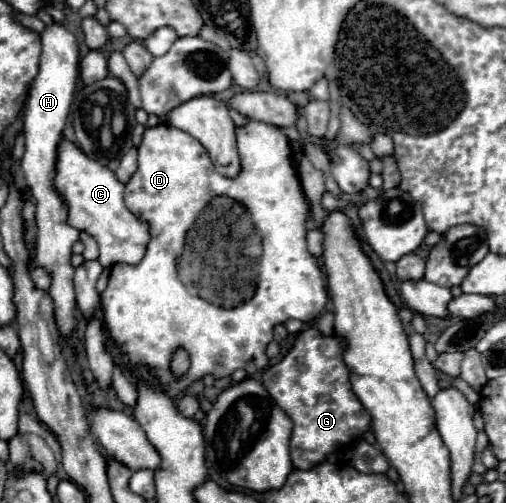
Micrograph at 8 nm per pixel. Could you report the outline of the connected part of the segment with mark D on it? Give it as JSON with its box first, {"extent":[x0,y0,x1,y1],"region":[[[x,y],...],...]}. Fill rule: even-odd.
{"extent":[100,121,328,399],"region":[[[248,121],[246,127],[238,127],[236,137],[242,159],[242,171],[238,177],[228,179],[214,169],[212,161],[208,159],[208,151],[192,135],[182,133],[180,129],[164,123],[150,127],[146,129],[142,145],[138,147],[138,169],[126,183],[124,203],[140,221],[150,225],[150,243],[140,263],[112,265],[108,287],[100,295],[100,307],[106,329],[122,353],[124,367],[132,371],[136,365],[146,365],[150,377],[154,377],[160,383],[160,391],[166,393],[170,399],[176,399],[184,389],[188,389],[194,381],[198,381],[204,375],[222,379],[232,375],[236,369],[244,369],[248,375],[264,371],[270,363],[270,359],[266,359],[266,347],[272,341],[272,329],[280,323],[286,323],[288,319],[300,319],[302,323],[312,323],[322,313],[328,301],[324,273],[318,261],[306,249],[304,223],[306,217],[310,215],[310,209],[304,201],[304,193],[292,165],[290,157],[292,151],[288,137],[278,127],[260,121]],[[218,195],[226,195],[232,199],[232,243],[226,243],[226,261],[224,261],[226,275],[220,277],[222,279],[220,301],[214,301],[214,305],[218,307],[212,307],[212,303],[200,299],[196,293],[190,293],[186,285],[182,285],[176,271],[176,257],[184,251],[186,231],[190,229],[198,213],[210,203],[210,199]],[[178,347],[184,347],[192,359],[190,371],[182,379],[172,377],[168,369],[170,359]]]}

